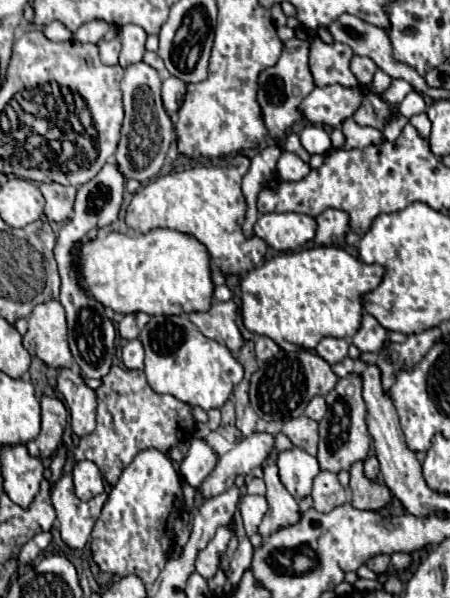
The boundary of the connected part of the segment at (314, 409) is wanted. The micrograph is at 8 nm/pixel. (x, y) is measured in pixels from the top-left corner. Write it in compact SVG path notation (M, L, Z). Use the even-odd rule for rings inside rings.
M320 395L314 397L314 399L308 403L304 415L308 415L308 417L314 419L314 421L320 421L320 419L326 415L326 399L320 397Z

